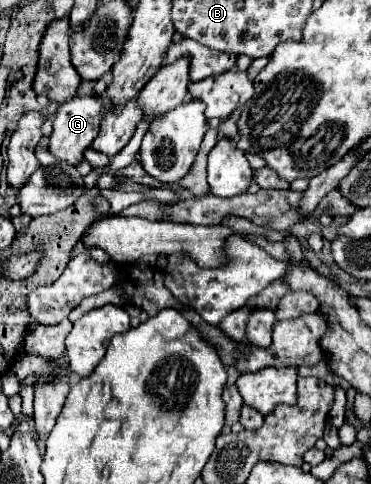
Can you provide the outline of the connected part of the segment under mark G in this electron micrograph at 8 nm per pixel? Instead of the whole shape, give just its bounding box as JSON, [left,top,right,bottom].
[48,96,102,166]

